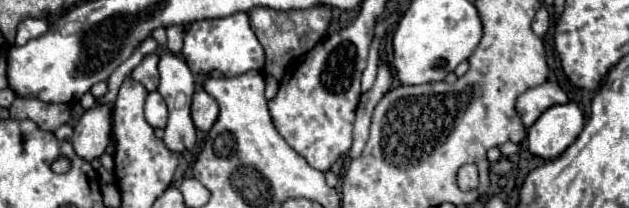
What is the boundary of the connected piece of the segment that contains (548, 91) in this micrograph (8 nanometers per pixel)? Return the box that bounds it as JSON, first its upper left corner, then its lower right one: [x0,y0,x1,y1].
[516,80,568,128]

